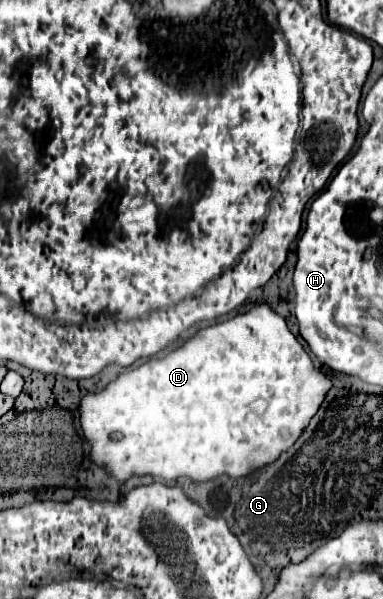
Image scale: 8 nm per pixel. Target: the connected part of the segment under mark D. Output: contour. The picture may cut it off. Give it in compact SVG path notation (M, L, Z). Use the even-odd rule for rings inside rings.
M259 305L259 307L253 307L245 315L237 315L233 319L225 321L225 323L217 323L217 325L211 325L207 329L201 329L181 349L167 355L165 359L151 359L151 361L143 363L141 367L137 367L133 371L121 373L113 383L107 385L105 391L95 393L95 395L85 395L81 399L81 405L79 405L79 409L81 409L81 429L91 443L93 461L107 467L109 473L119 481L125 481L131 475L145 475L145 473L161 475L169 481L175 481L177 477L183 477L183 475L193 479L193 481L207 481L207 479L217 477L221 473L229 473L231 477L243 477L251 469L259 469L259 467L275 461L283 451L287 451L299 439L299 433L305 429L307 421L317 413L317 409L319 409L319 405L321 405L329 387L331 387L331 381L323 373L315 371L311 357L307 355L303 345L295 339L295 335L289 331L285 319L281 319L277 313L273 313L269 305ZM113 433L121 433L123 439L111 441Z

